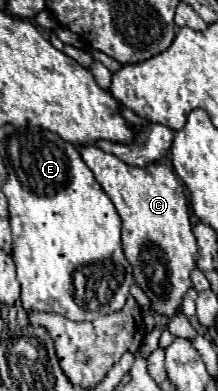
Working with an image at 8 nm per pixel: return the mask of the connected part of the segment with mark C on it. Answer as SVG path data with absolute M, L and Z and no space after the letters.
M86 145L80 149L84 163L92 169L96 181L102 185L106 195L112 199L118 215L122 217L122 243L124 243L124 255L128 263L134 269L134 281L142 287L146 297L150 299L152 311L164 317L174 317L180 311L182 297L192 287L190 273L196 269L198 261L198 243L192 231L188 199L184 195L184 187L174 177L172 169L162 163L152 163L148 167L130 167L124 161L120 161L116 155L104 153L102 149L94 145Z

